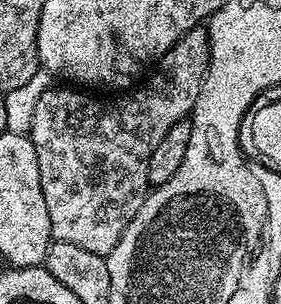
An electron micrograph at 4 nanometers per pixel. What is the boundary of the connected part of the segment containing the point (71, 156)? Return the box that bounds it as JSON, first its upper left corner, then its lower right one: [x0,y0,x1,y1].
[30,26,208,258]

